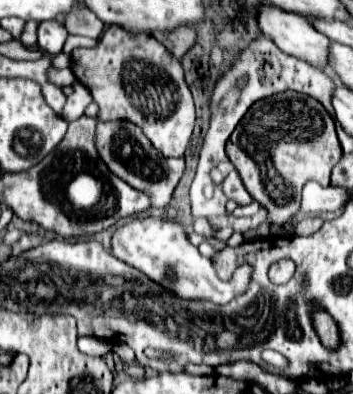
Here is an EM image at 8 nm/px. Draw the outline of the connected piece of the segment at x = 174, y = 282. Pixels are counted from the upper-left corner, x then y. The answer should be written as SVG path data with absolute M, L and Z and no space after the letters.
M132 219L130 223L118 227L112 237L112 255L142 271L148 279L162 285L180 299L206 299L216 305L226 305L228 299L246 289L252 275L252 268L242 265L245 267L237 269L230 281L218 279L212 259L200 255L200 251L188 241L184 229L170 219Z

